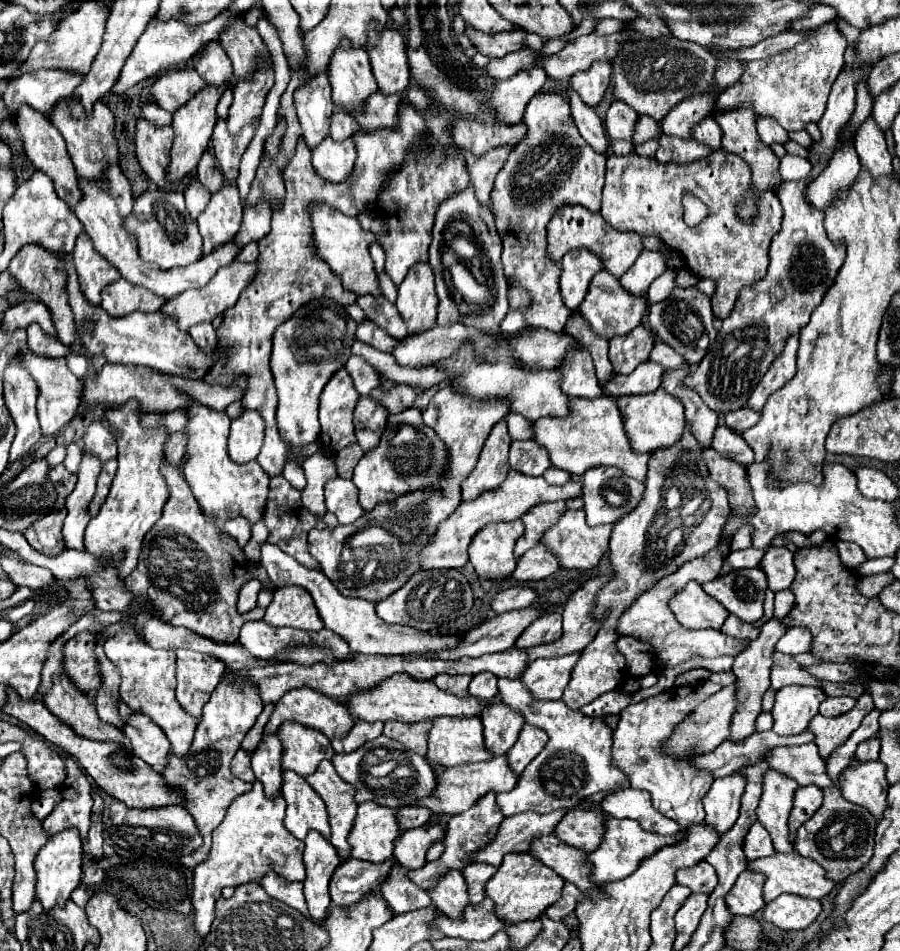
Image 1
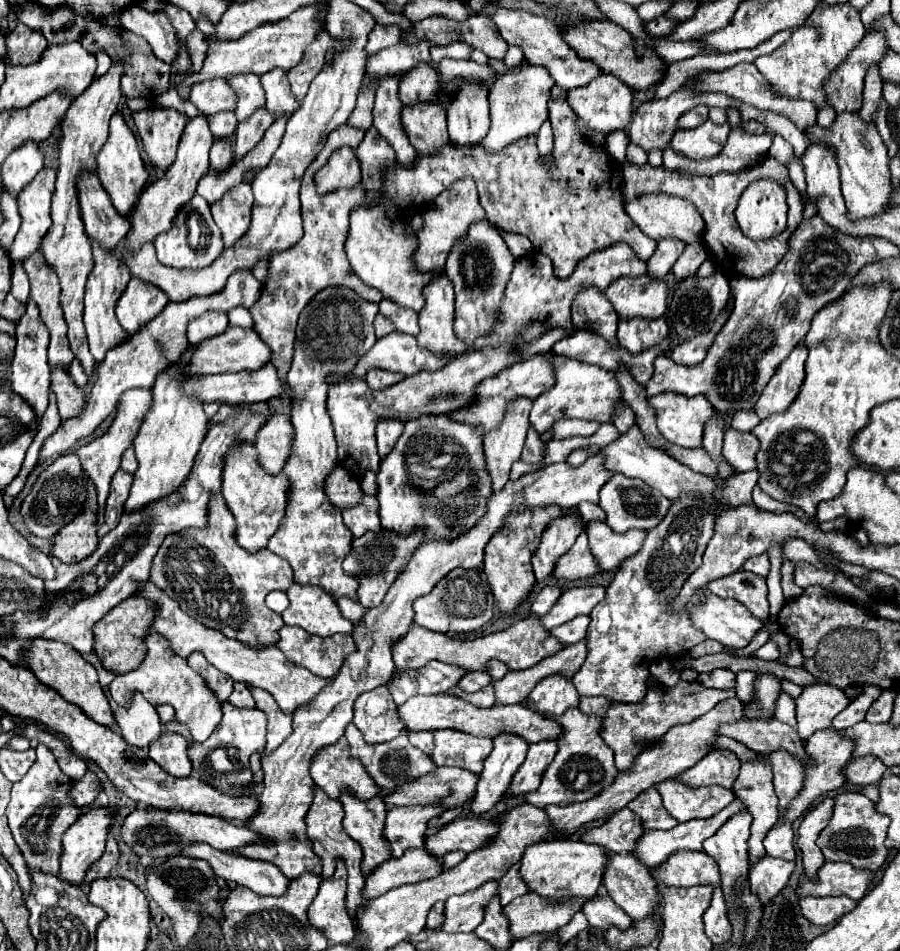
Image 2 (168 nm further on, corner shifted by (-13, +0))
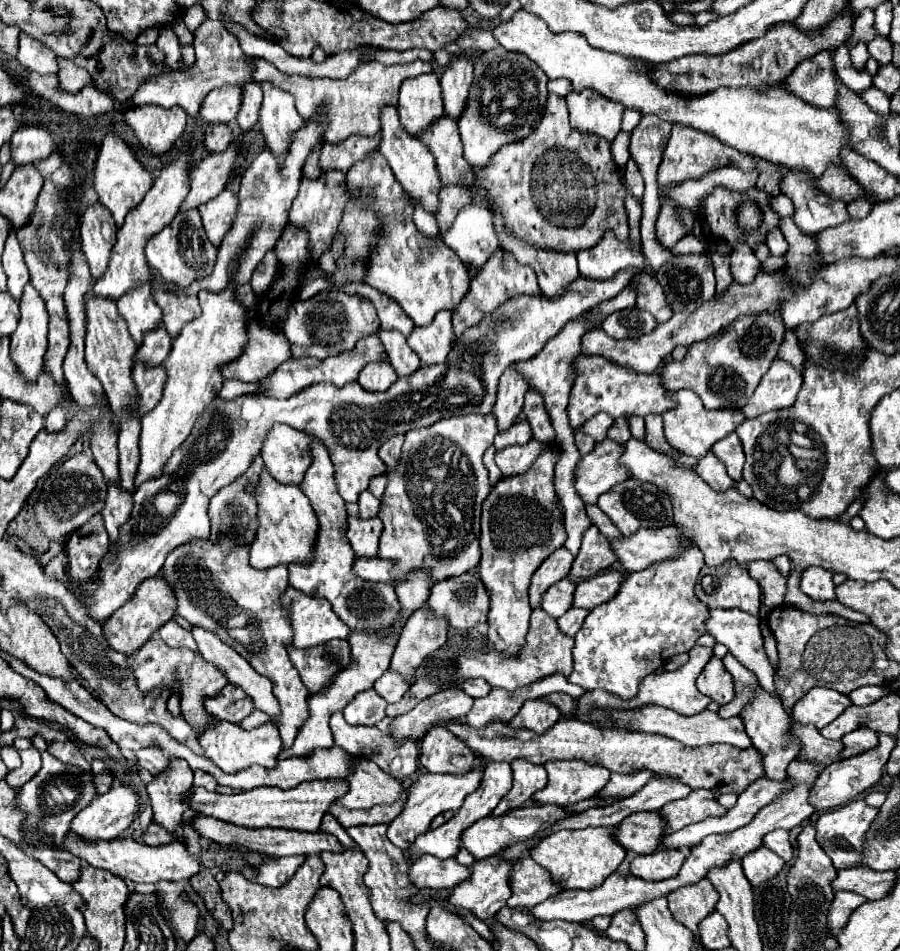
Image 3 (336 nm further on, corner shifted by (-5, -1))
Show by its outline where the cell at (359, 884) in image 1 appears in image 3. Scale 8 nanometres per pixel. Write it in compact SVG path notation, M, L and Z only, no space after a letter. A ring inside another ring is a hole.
M423 855L415 859L409 867L409 877L417 887L429 889L447 889L451 891L455 885L467 881L471 877L471 869L457 863L455 859L437 859L433 855Z

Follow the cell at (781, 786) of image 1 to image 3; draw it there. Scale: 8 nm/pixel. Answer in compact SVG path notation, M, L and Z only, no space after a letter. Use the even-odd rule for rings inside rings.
M755 687L753 691L753 699L751 703L747 703L739 715L745 723L745 731L751 737L753 745L759 749L759 753L763 755L763 767L765 767L765 775L769 779L785 779L787 777L787 765L797 757L799 753L799 743L789 735L791 731L791 723L793 719L787 715L787 711L783 709L781 701L775 695L767 695L767 691L763 691L763 687Z

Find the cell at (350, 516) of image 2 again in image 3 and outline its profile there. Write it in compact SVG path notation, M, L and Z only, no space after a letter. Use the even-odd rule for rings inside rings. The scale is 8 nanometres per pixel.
M349 517L347 537L349 537L357 557L363 557L363 559L375 557L381 533L383 533L381 519L377 519L377 517L375 519L353 519L353 517Z

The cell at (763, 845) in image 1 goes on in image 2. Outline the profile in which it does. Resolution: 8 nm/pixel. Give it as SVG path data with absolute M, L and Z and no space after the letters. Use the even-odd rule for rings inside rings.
M779 824L771 828L763 840L763 846L767 850L767 856L783 858L783 860L795 860L795 848L793 848L793 828L791 824Z

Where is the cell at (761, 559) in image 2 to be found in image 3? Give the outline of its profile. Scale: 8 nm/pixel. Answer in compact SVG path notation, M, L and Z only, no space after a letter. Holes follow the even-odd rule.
M753 561L747 569L751 577L761 585L761 601L769 607L783 605L787 593L787 577L771 561Z

